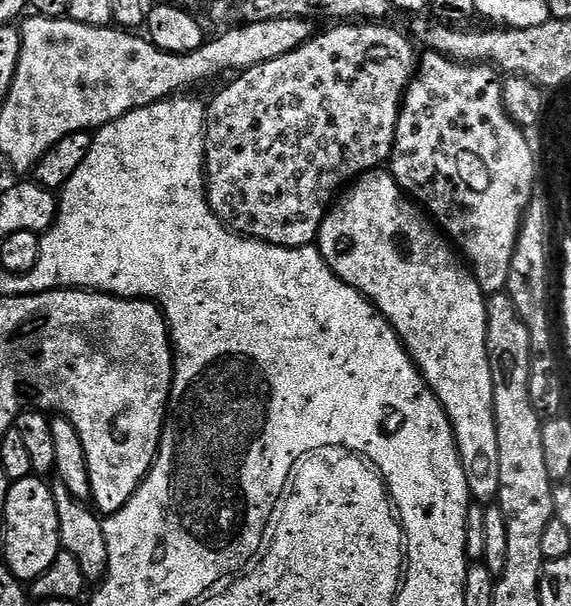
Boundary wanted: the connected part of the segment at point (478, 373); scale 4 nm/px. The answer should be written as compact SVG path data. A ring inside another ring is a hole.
M388 171L365 173L351 182L347 192L324 216L318 248L324 262L348 288L355 289L359 296L371 302L375 312L384 316L400 336L400 342L424 376L424 382L440 400L450 419L462 459L462 471L466 471L469 494L483 503L495 502L500 496L500 472L494 379L490 375L488 358L488 302L471 268L460 266L457 250L441 236L427 212L409 198Z

